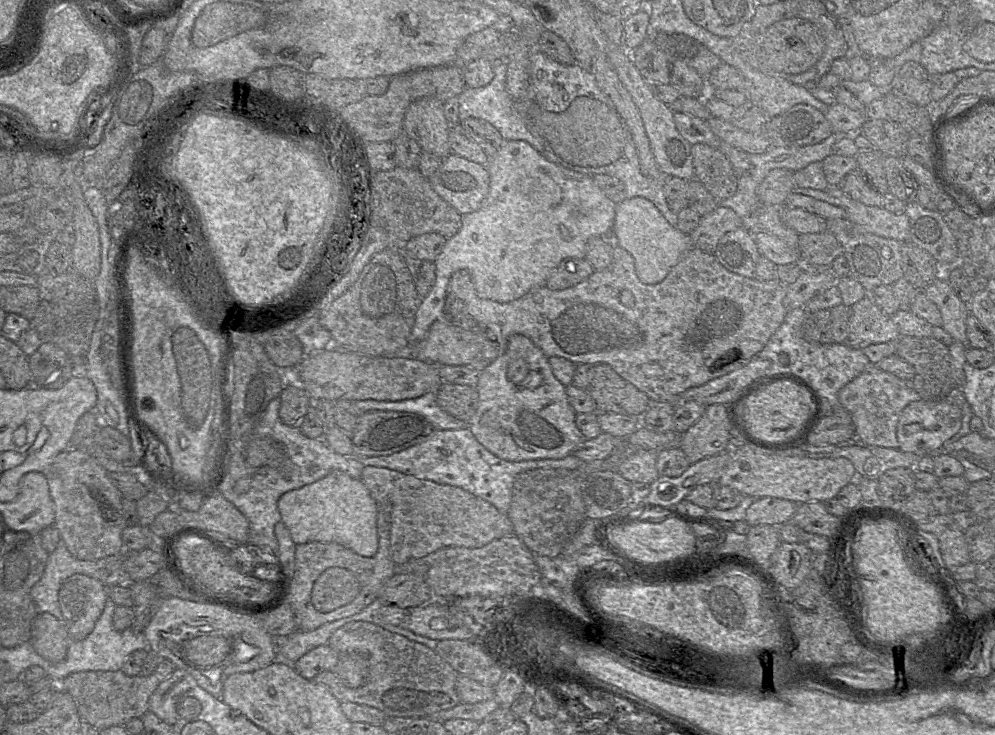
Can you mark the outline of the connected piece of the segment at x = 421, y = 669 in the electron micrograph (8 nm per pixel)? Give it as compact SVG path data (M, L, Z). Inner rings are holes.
M354 621L337 629L327 643L338 653L368 654L369 676L365 684L357 688L346 686L333 672L324 671L317 674L313 682L325 685L339 702L352 702L367 705L382 711L387 717L423 718L431 717L442 710L455 707L460 703L456 691L458 673L432 649L411 641L406 637L389 632L384 628L363 621Z

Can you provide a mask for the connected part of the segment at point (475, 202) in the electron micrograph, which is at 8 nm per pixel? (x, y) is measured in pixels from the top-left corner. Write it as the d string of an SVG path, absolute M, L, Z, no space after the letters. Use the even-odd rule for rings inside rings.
M454 153L442 158L439 168L427 179L433 190L461 215L478 210L489 192L490 176L487 165L469 161Z

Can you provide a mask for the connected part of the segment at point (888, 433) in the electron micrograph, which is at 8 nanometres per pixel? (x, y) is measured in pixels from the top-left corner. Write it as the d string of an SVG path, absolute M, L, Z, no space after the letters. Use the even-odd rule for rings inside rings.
M873 365L839 391L840 406L850 414L855 436L858 439L872 446L899 448L897 426L900 415L910 403L922 399L914 389L908 386L906 381L909 380L902 380Z

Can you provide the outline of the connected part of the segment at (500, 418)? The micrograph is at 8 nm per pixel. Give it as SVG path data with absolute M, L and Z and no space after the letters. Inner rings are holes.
M513 334L508 338L505 353L497 357L492 363L479 372L479 379L475 388L479 396L478 407L474 416L466 422L467 426L481 445L502 460L519 462L533 459L560 459L572 454L573 450L578 445L584 442L584 440L587 440L576 426L576 412L569 402L565 386L553 375L548 357L532 342L531 339L522 334Z

